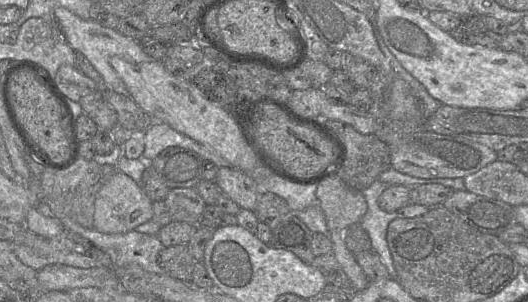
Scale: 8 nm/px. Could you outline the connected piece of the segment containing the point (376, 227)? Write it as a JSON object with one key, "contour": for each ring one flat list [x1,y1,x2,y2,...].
{"contour":[[377,179,362,191,367,202,367,211,360,220,360,224,368,233,372,249,386,266,390,278,396,278,396,270,386,240,386,234,390,222,398,217,396,212,386,212,379,206,379,197,388,186]]}

